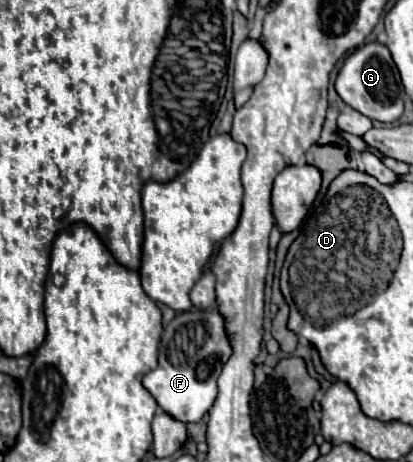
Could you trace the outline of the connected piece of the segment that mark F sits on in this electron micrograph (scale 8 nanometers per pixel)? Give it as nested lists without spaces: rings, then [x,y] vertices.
[[[191,307],[163,331],[159,343],[159,365],[143,377],[145,389],[155,397],[159,407],[183,423],[201,421],[217,399],[217,377],[231,357],[233,349],[225,331],[225,317],[213,309]]]

